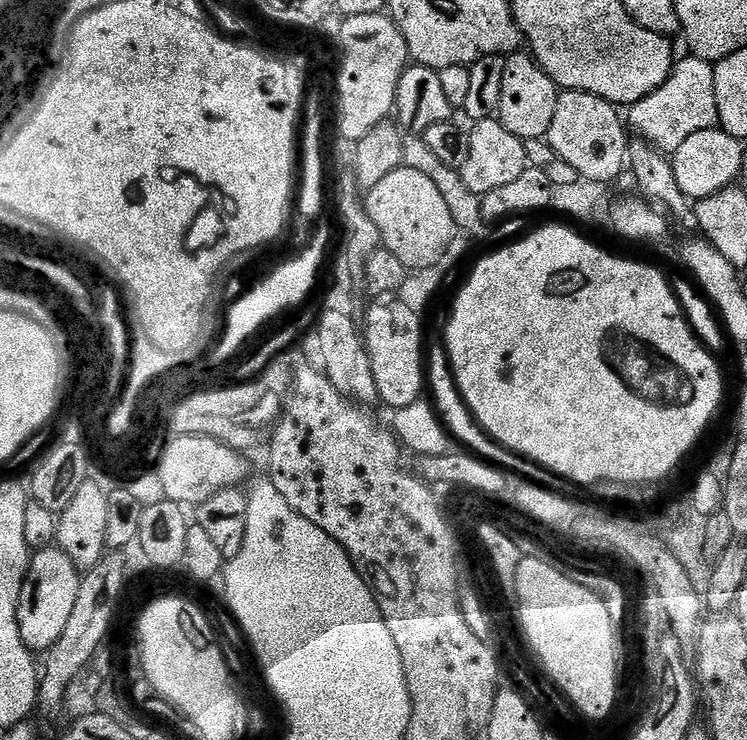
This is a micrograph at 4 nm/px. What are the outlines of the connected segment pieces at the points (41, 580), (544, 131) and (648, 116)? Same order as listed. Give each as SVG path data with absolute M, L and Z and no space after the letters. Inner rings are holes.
M51 546L31 553L28 562L28 576L24 579L24 589L20 595L20 602L16 605L18 610L18 630L24 645L34 654L43 654L48 651L58 638L62 638L62 630L70 622L70 613L74 611L74 602L78 602L78 590L82 579L81 569L74 566L74 562L59 548Z
M517 51L505 59L498 119L506 126L506 130L510 130L510 134L523 141L545 139L550 130L550 122L554 122L554 106L558 106L559 97L560 92L555 82L541 70L527 51Z
M685 55L685 60L677 59L672 65L672 73L654 90L654 94L646 94L637 104L631 105L626 112L626 124L639 139L652 144L660 153L671 154L690 138L690 134L698 134L698 130L710 130L719 125L718 102L714 98L714 67L707 60L699 60L696 56Z

